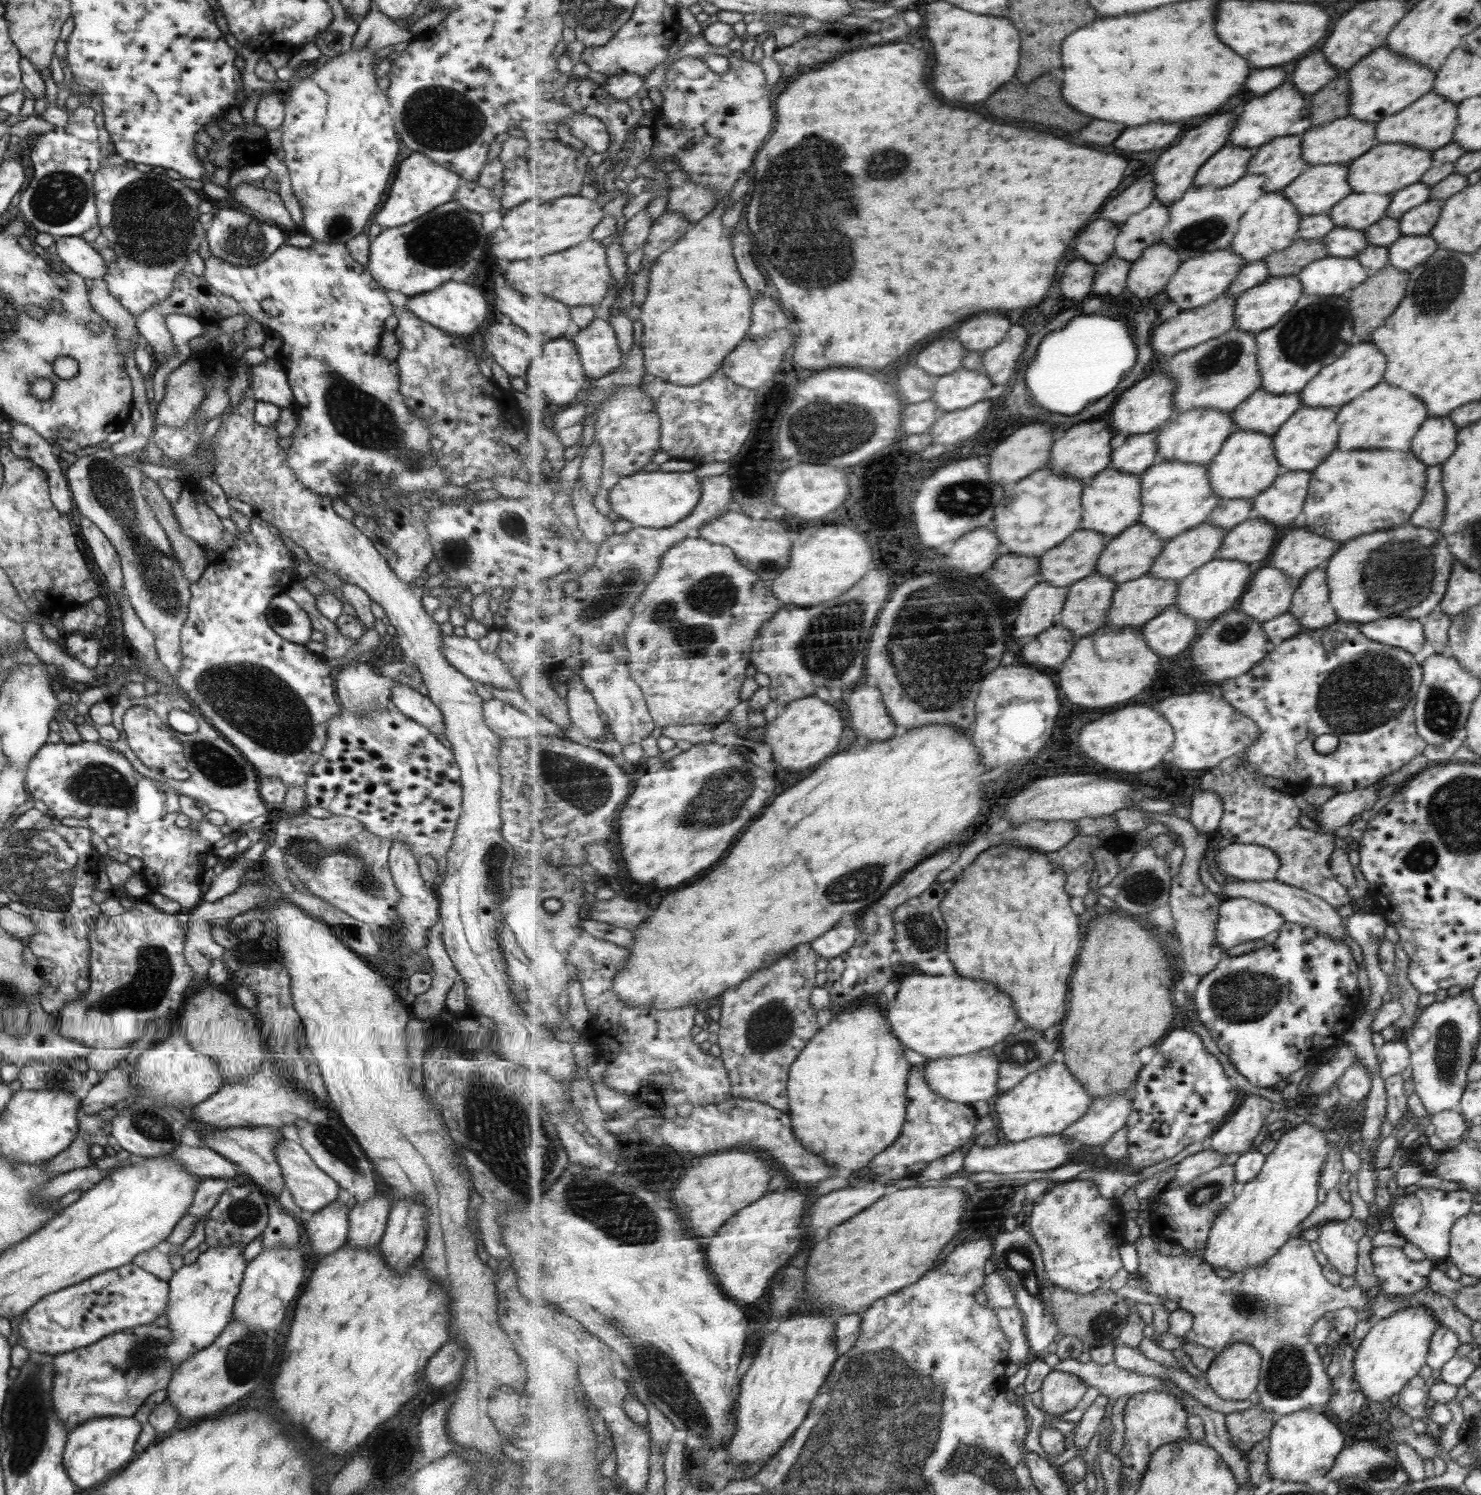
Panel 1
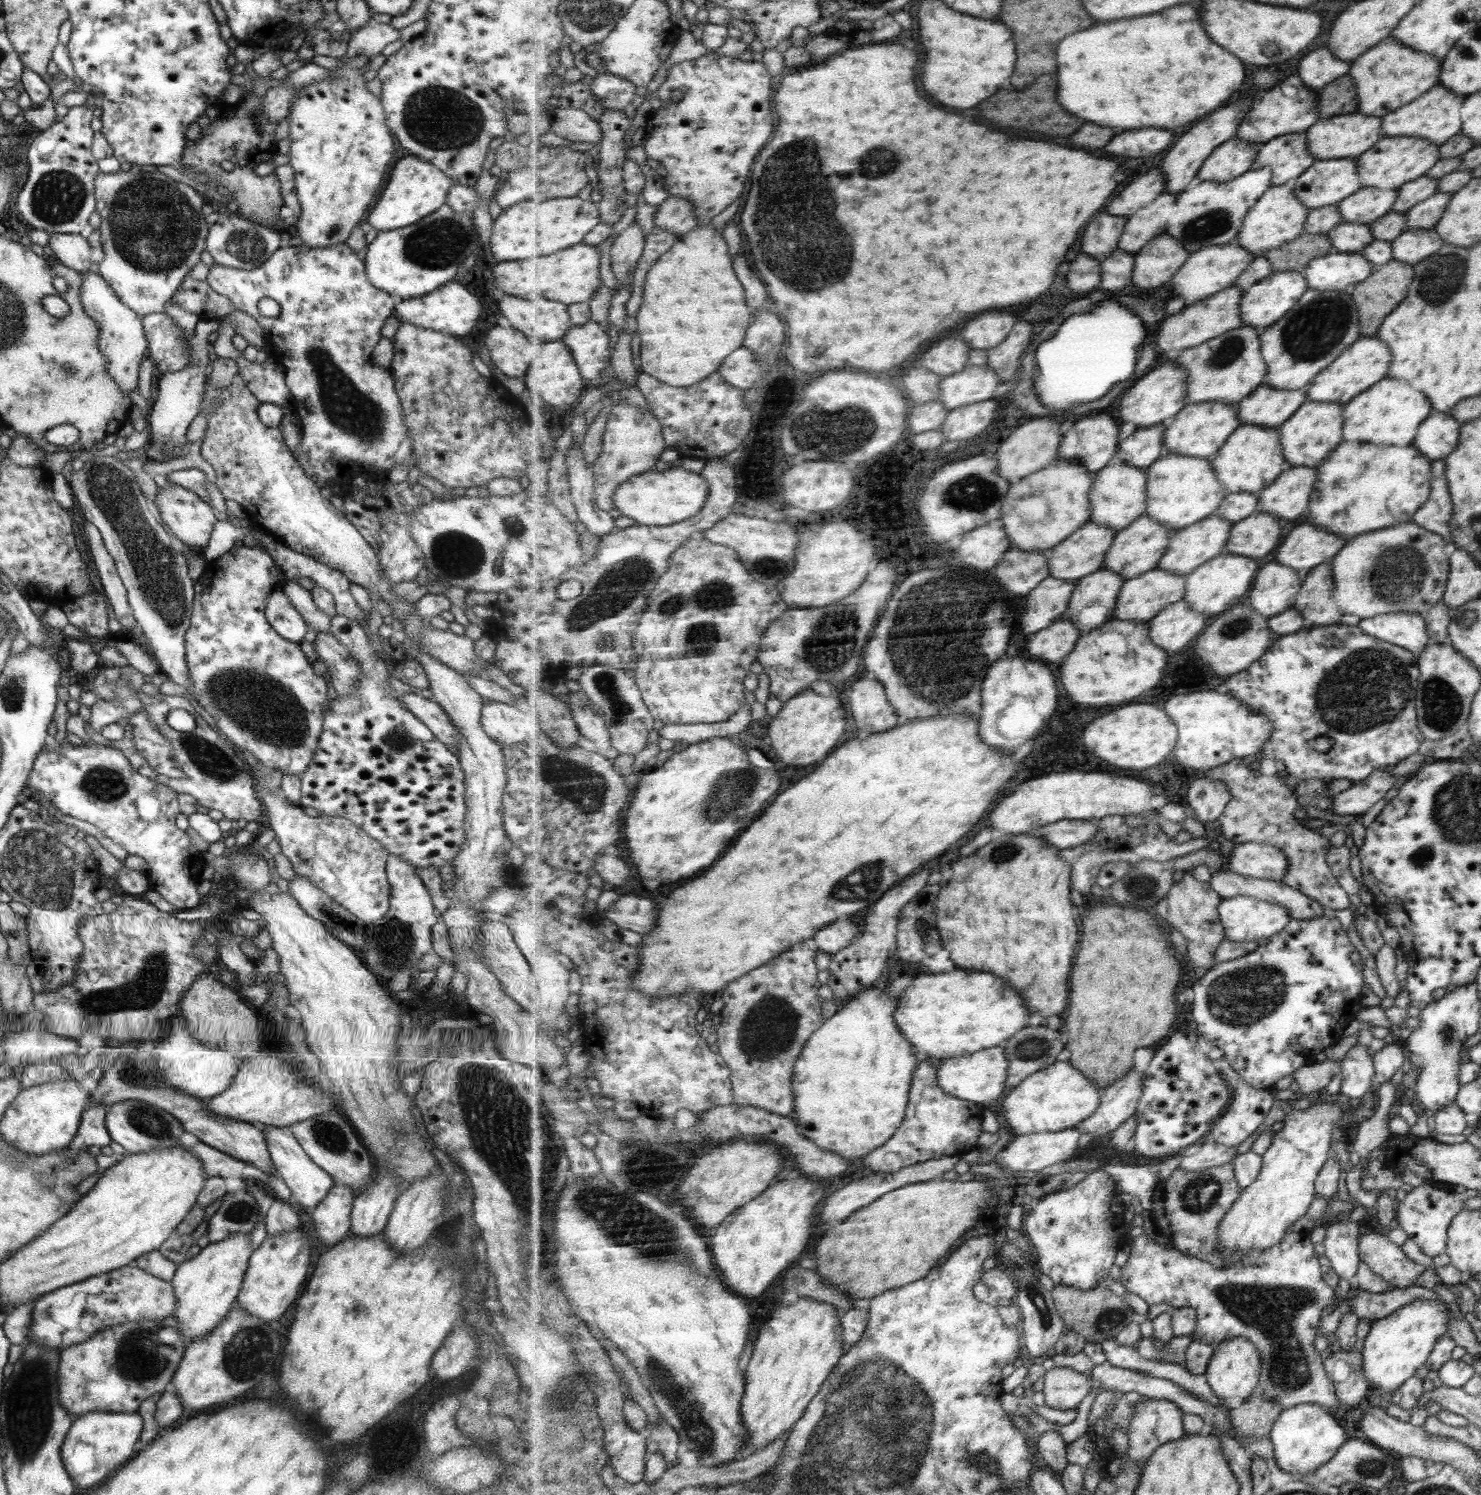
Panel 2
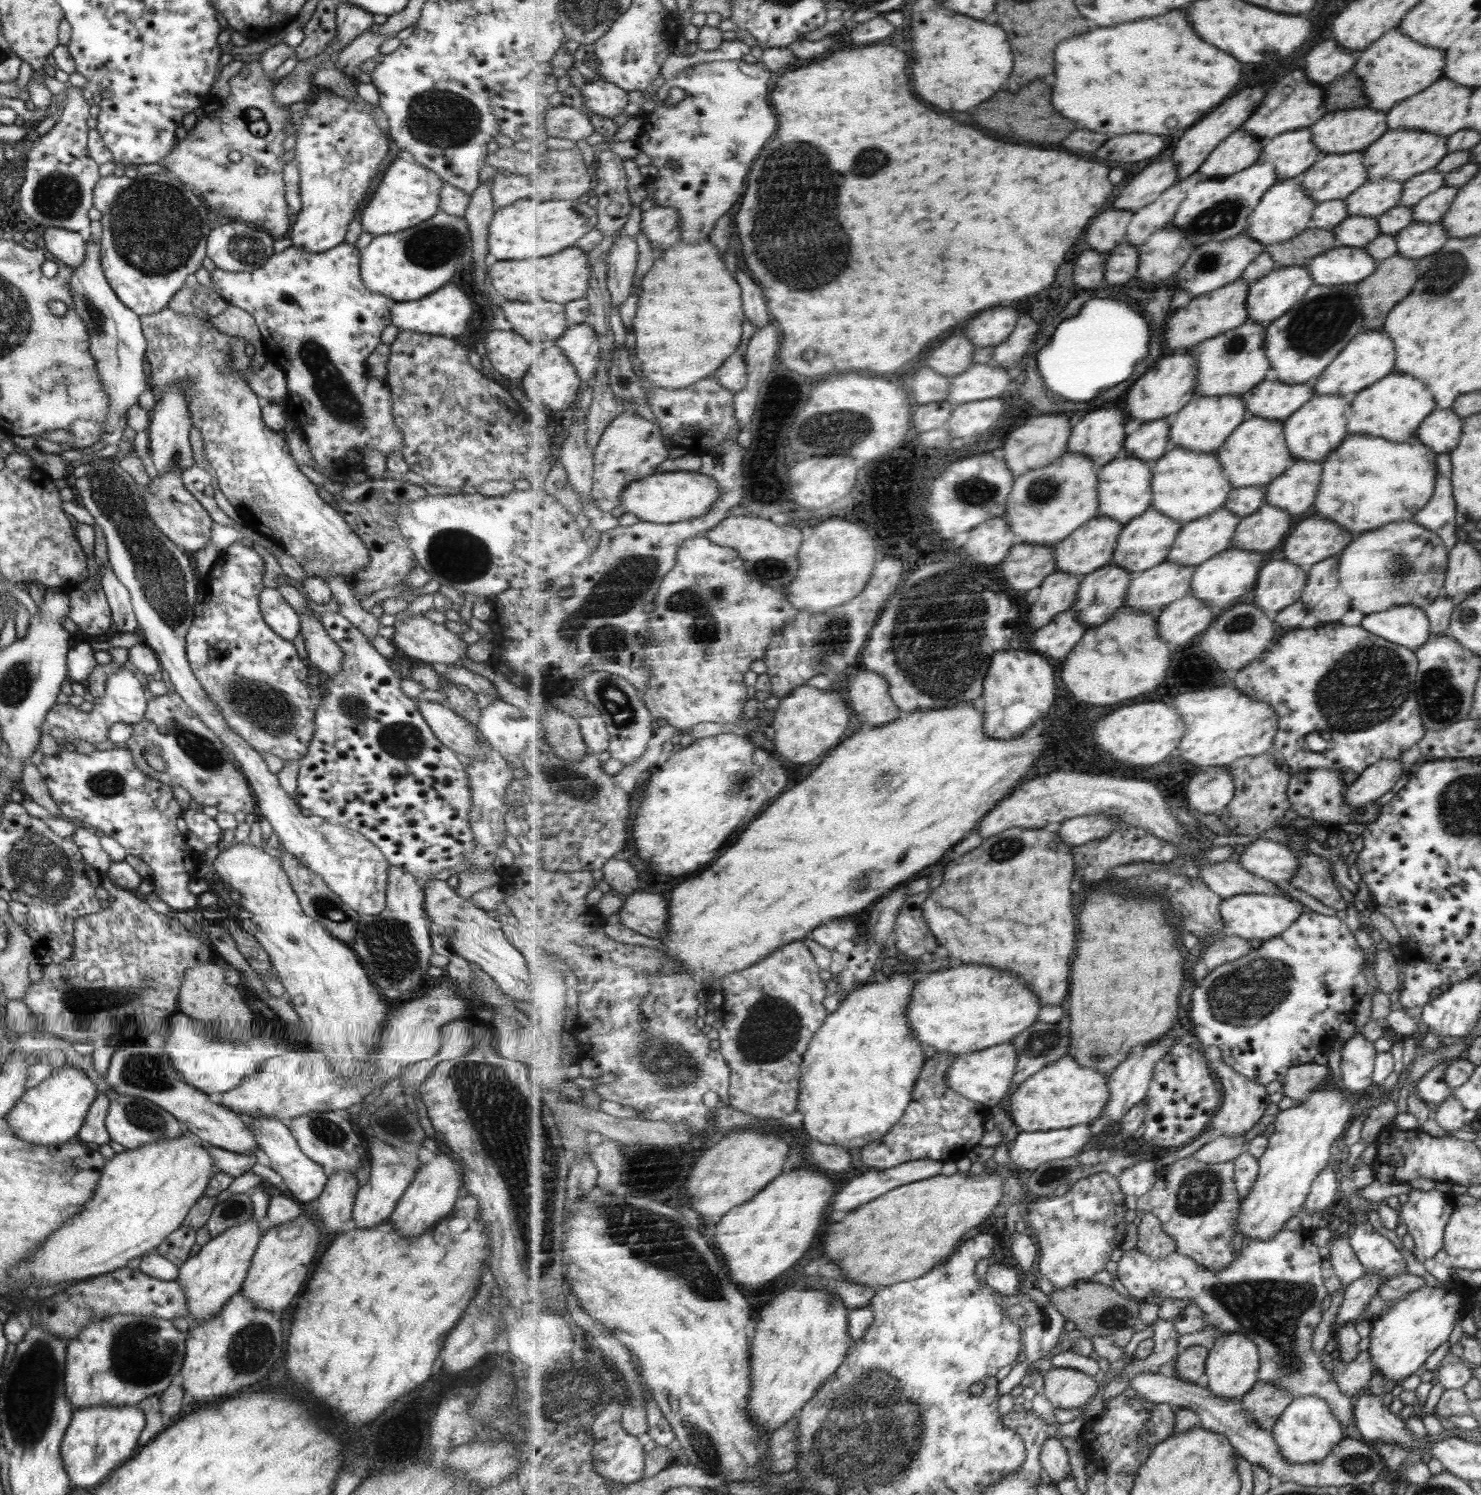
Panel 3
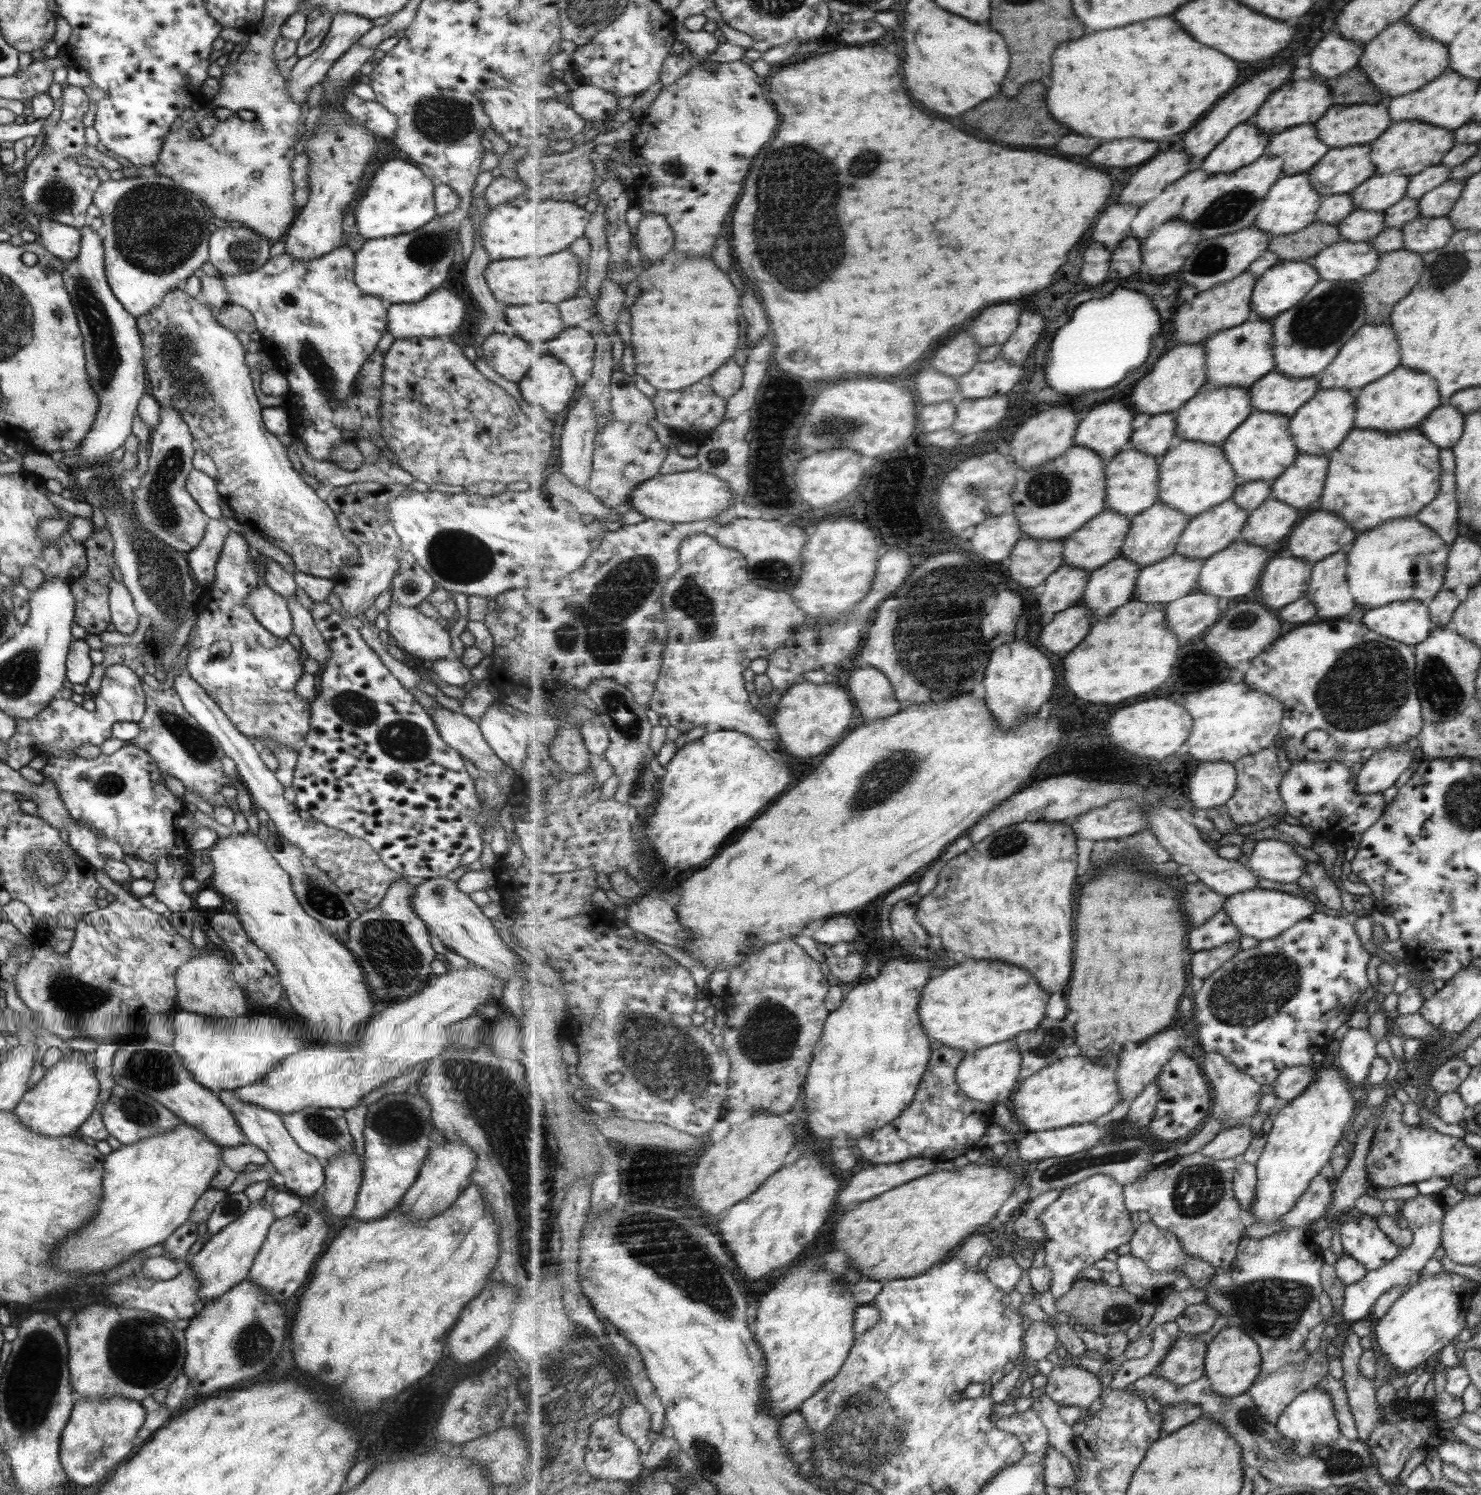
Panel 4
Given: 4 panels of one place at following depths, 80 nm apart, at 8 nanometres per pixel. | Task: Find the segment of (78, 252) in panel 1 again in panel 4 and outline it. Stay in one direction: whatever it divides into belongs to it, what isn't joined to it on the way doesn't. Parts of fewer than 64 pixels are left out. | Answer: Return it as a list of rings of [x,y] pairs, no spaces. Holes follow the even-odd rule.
[[[42,217],[35,220],[37,235],[42,238],[42,246],[57,259],[64,262],[76,258],[80,250],[81,233],[74,226]]]

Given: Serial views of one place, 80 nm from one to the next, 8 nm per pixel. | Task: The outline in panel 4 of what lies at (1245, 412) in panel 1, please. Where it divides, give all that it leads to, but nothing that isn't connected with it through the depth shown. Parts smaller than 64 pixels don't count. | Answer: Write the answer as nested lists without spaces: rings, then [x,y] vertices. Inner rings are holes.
[[[1277,369],[1253,384],[1250,394],[1256,410],[1282,413],[1292,418],[1321,389],[1320,377],[1297,379]]]

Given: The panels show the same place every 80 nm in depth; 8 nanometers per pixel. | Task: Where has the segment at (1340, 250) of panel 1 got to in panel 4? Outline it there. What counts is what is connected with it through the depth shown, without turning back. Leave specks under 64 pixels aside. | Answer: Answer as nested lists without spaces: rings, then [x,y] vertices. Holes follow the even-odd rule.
[[[1354,209],[1337,226],[1346,241],[1372,242],[1385,227],[1383,213]]]

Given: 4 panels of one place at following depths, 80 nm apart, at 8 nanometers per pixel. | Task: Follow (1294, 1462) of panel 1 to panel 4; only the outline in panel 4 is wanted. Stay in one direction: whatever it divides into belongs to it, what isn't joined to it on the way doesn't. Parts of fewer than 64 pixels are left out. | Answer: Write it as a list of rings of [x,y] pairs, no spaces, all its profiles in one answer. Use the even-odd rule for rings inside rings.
[[[1320,1387],[1302,1393],[1285,1410],[1277,1425],[1289,1439],[1297,1444],[1297,1451],[1301,1455],[1313,1455],[1322,1445],[1330,1444],[1342,1435],[1333,1398]]]

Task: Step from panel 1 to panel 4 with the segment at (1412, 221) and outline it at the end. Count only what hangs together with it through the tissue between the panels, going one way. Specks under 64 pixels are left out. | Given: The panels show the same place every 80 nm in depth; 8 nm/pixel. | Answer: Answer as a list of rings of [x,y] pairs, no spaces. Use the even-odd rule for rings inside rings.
[[[1448,179],[1427,194],[1418,202],[1419,214],[1427,217],[1448,216],[1463,189],[1464,180]]]

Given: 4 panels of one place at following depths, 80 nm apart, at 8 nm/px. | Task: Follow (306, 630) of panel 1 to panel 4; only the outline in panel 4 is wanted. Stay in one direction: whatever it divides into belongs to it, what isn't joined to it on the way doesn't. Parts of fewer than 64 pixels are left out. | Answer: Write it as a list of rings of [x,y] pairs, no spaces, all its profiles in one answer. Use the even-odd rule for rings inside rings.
[[[267,585],[250,591],[246,605],[254,619],[270,634],[286,639],[292,632],[292,615],[288,611],[287,600]]]

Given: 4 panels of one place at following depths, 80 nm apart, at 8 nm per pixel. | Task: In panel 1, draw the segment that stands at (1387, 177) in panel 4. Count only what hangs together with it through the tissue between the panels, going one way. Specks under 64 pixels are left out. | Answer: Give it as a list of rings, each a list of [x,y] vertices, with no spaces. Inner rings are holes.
[[[1354,194],[1338,202],[1329,212],[1336,227],[1363,231],[1386,217],[1391,195]]]

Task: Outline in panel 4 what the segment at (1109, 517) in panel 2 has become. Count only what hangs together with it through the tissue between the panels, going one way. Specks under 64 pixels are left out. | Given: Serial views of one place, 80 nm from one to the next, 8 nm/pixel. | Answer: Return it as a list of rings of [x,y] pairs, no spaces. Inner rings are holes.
[[[1134,447],[1124,449],[1116,457],[1106,460],[1109,476],[1108,509],[1120,511],[1134,520],[1161,500],[1161,459]]]

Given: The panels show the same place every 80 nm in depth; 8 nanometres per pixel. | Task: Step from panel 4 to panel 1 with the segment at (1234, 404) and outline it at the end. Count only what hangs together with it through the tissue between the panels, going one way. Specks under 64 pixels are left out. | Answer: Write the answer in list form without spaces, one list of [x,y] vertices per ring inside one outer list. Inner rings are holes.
[[[1188,409],[1158,430],[1160,460],[1196,463],[1208,467],[1235,431],[1236,422],[1230,413],[1218,409]]]

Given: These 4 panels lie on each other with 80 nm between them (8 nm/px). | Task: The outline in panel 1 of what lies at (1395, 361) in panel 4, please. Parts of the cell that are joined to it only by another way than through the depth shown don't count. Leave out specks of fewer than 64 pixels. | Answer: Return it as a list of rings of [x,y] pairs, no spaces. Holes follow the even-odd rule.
[[[1355,342],[1349,346],[1342,357],[1322,369],[1322,372],[1303,390],[1301,397],[1306,406],[1338,410],[1348,405],[1361,393],[1380,384],[1384,380],[1386,367],[1385,354],[1376,345],[1368,342]]]

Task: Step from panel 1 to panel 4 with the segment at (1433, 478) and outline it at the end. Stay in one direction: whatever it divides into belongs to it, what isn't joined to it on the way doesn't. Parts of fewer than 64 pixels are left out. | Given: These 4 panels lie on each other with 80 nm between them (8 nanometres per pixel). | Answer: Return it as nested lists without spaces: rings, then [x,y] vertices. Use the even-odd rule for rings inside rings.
[[[1451,448],[1440,452],[1441,481],[1440,490],[1436,498],[1418,512],[1414,518],[1430,527],[1444,544],[1452,546],[1458,538],[1459,512],[1456,498],[1456,465],[1454,453]]]

